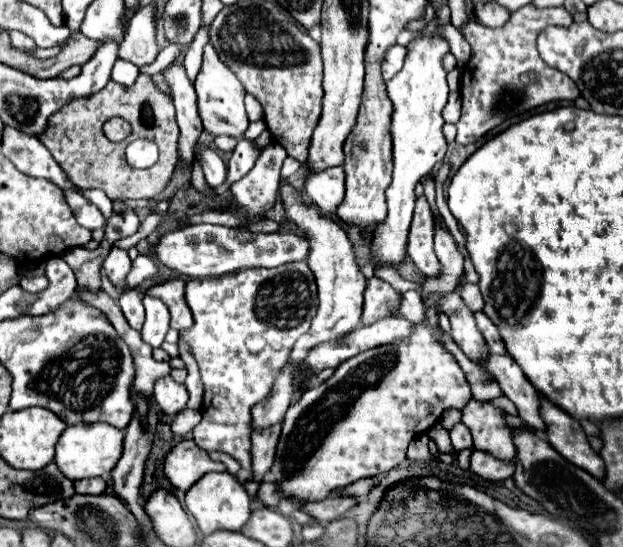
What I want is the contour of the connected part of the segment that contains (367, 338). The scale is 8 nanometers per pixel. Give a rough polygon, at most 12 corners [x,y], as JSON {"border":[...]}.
{"border":[[385,318],[339,340],[317,344],[307,368],[337,368],[359,352],[405,338],[413,324]]}

